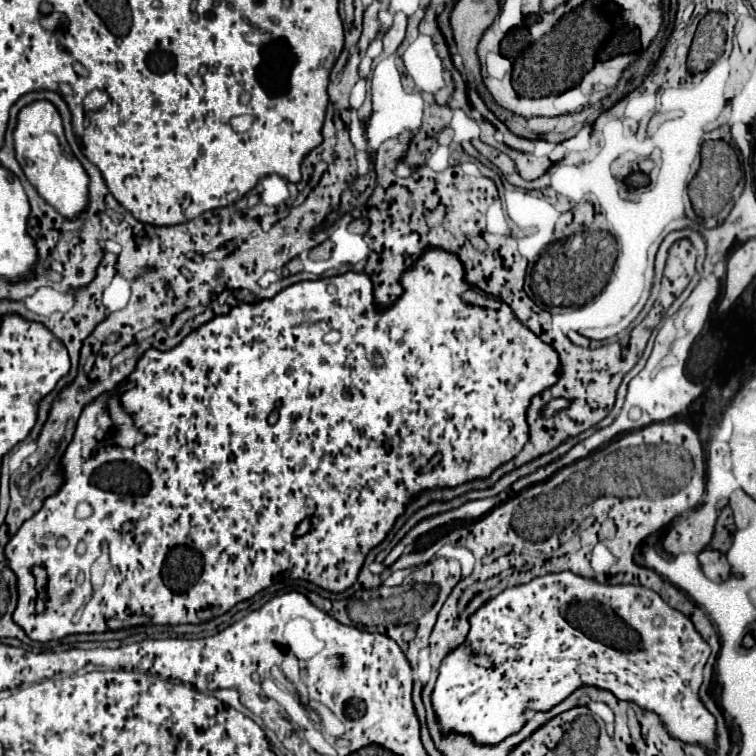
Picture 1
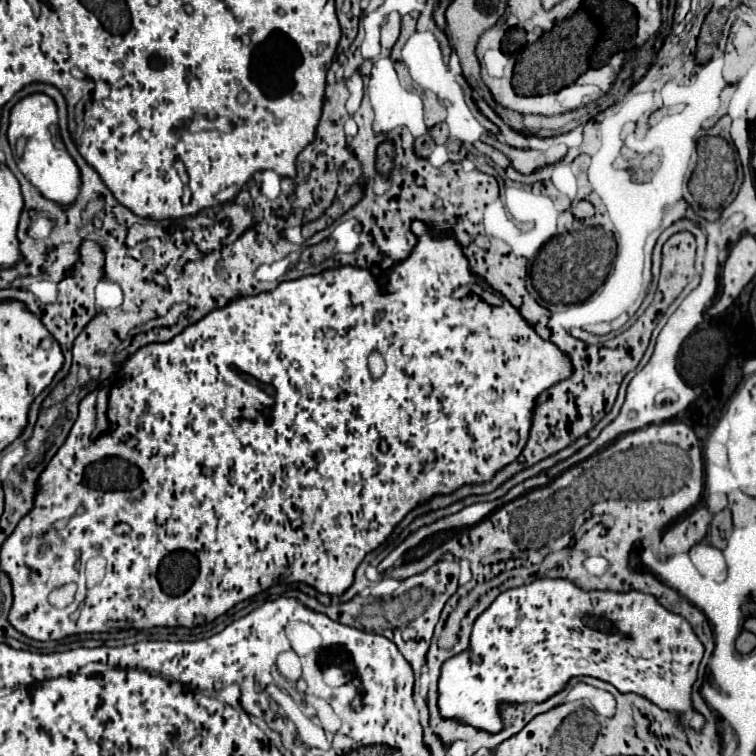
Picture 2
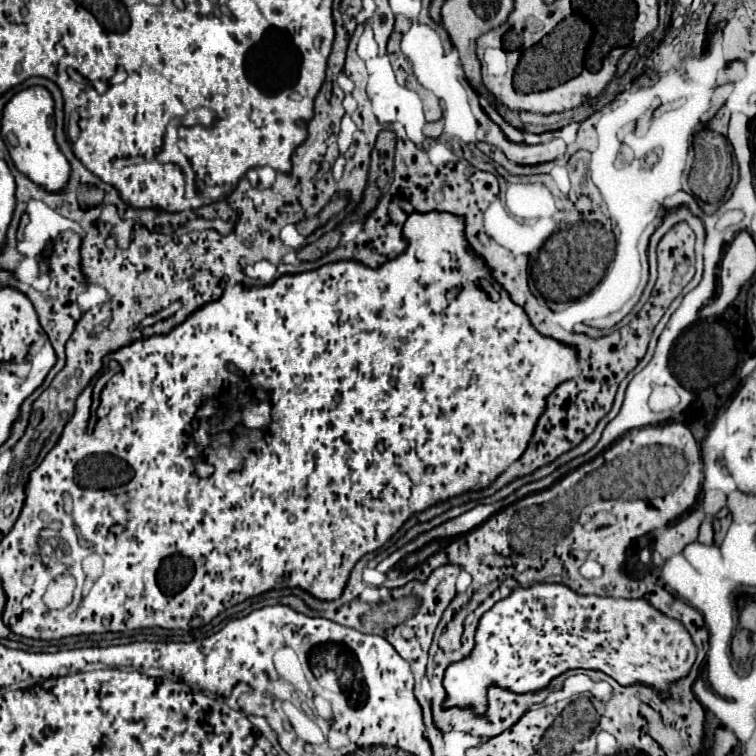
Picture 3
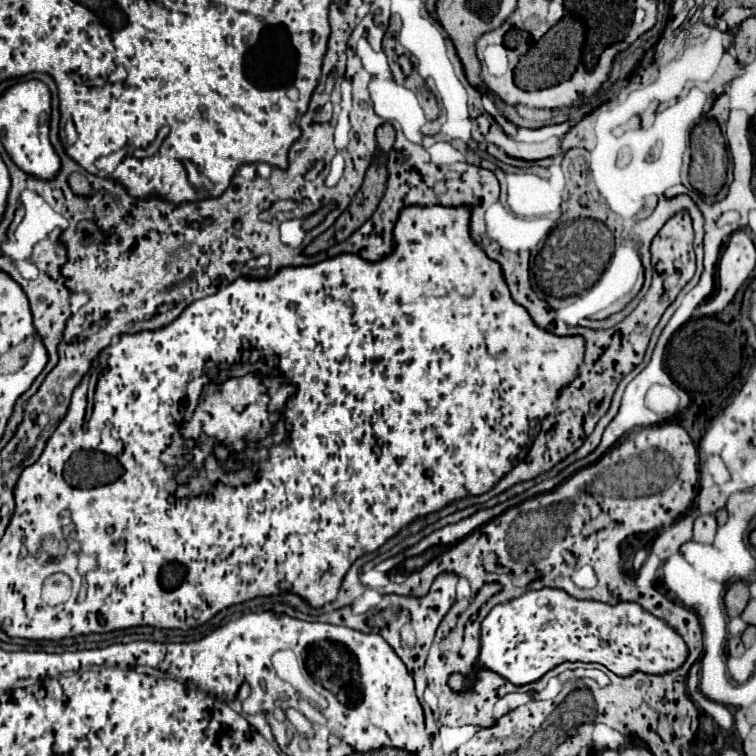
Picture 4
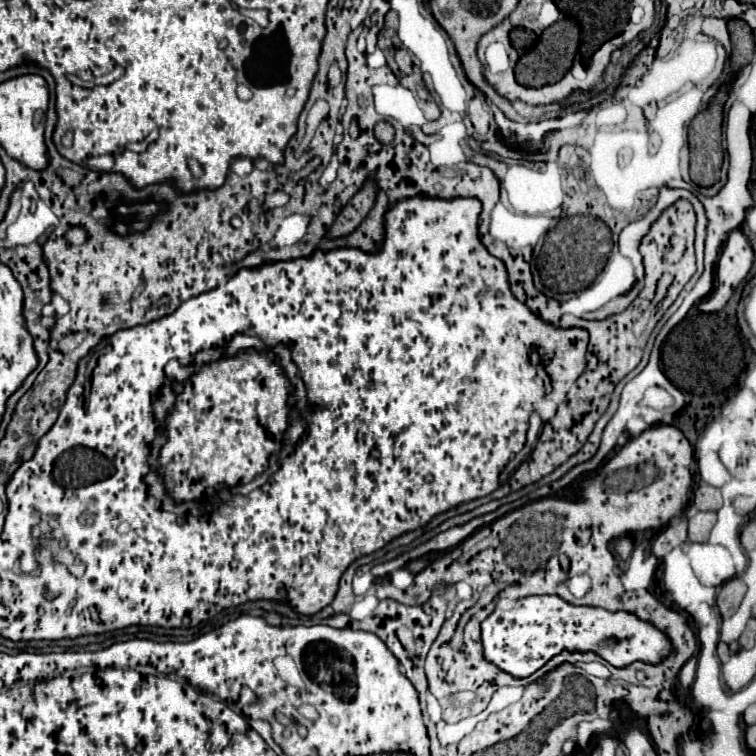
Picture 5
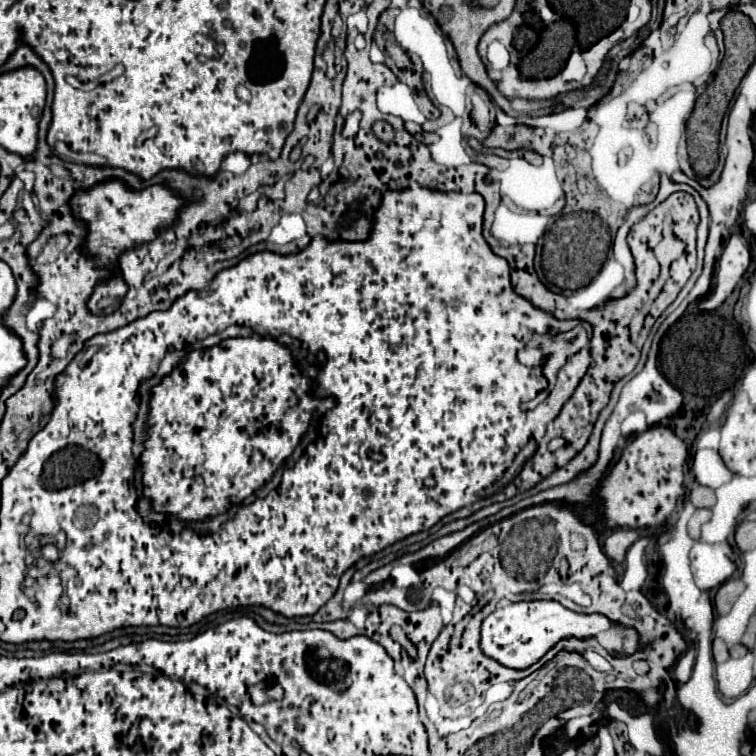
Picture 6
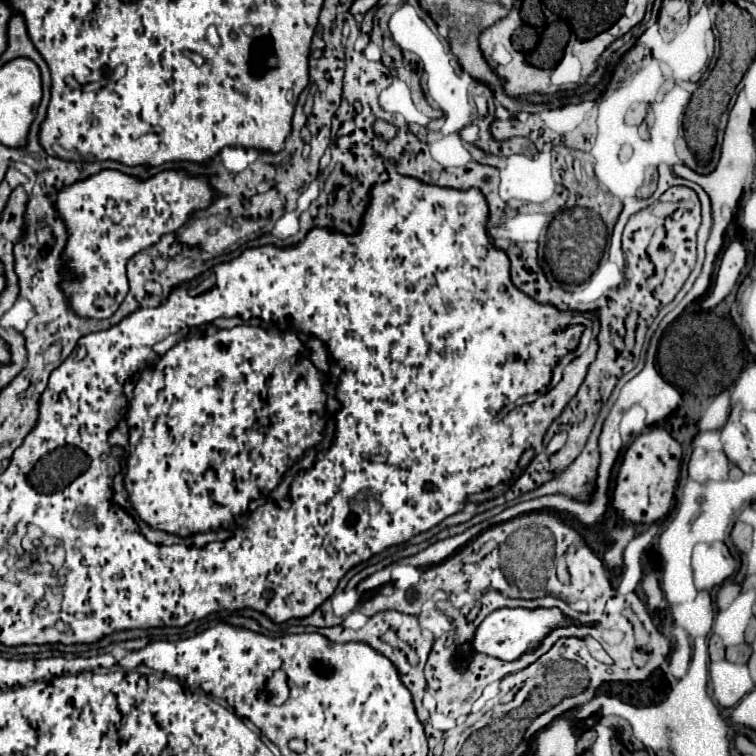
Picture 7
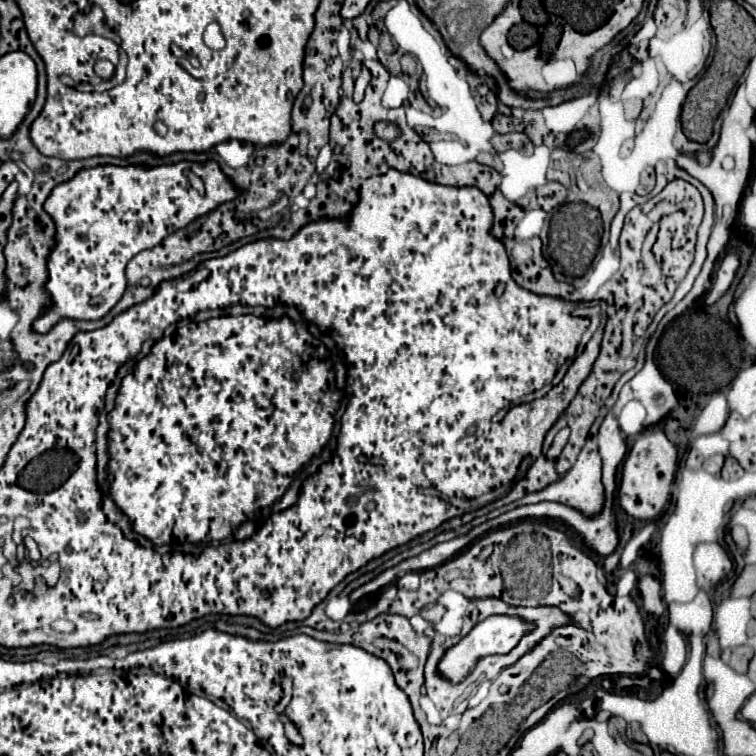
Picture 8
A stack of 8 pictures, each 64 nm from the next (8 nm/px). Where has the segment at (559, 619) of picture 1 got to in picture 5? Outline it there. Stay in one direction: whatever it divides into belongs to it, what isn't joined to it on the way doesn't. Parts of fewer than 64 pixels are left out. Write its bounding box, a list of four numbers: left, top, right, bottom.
[482,596,672,678]

